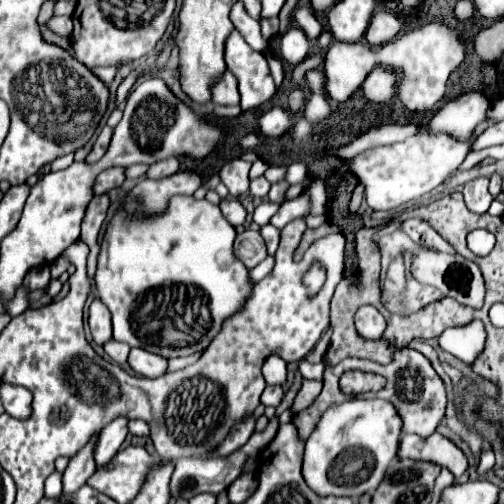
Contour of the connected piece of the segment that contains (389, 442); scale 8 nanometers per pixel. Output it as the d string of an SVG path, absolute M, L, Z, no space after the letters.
M352 398L340 404L328 406L328 410L316 422L310 438L304 446L304 462L302 462L302 476L306 484L320 496L350 496L360 498L366 492L374 492L378 484L384 480L384 472L390 462L396 458L398 446L402 436L402 420L400 414L392 404L380 398Z

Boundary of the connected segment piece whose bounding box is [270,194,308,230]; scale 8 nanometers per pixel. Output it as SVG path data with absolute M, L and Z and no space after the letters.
M302 194L302 196L298 196L298 198L294 198L294 200L284 202L284 204L278 208L278 212L272 216L270 224L274 224L276 228L282 230L290 220L298 218L298 216L304 214L306 210L308 210L308 198L306 198L306 194Z

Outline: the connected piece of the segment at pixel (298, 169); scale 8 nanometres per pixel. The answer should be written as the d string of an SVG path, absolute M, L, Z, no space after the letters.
M292 164L290 168L288 168L288 174L286 174L286 182L288 184L298 184L298 182L302 182L304 180L304 176L306 176L306 164Z

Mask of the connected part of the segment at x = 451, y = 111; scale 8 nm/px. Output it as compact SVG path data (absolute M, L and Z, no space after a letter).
M466 92L458 98L446 102L432 118L430 128L432 132L446 132L456 136L458 140L468 140L476 124L480 124L486 116L488 98L482 92Z

